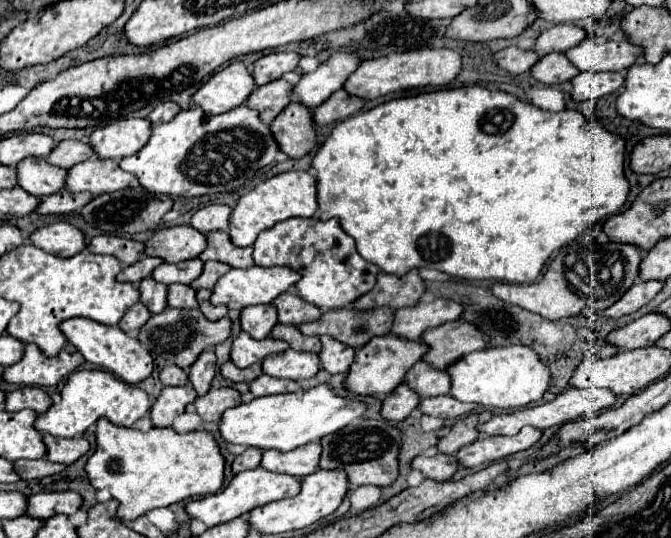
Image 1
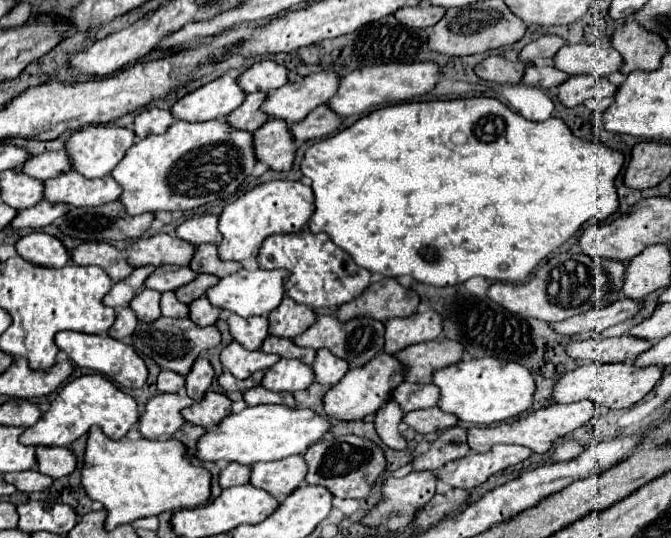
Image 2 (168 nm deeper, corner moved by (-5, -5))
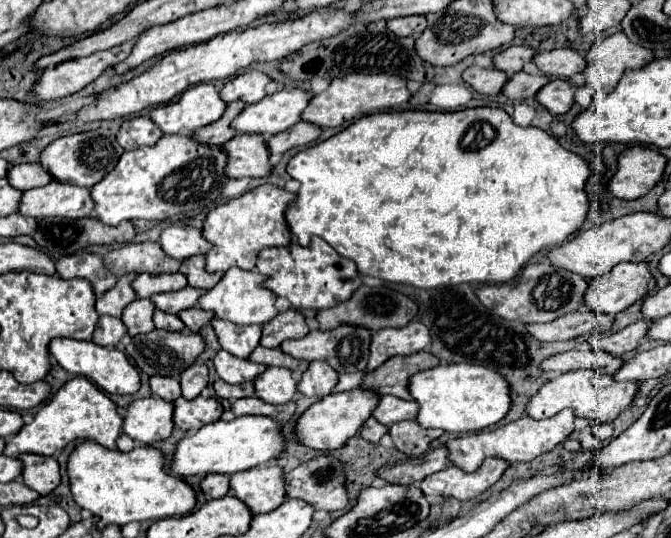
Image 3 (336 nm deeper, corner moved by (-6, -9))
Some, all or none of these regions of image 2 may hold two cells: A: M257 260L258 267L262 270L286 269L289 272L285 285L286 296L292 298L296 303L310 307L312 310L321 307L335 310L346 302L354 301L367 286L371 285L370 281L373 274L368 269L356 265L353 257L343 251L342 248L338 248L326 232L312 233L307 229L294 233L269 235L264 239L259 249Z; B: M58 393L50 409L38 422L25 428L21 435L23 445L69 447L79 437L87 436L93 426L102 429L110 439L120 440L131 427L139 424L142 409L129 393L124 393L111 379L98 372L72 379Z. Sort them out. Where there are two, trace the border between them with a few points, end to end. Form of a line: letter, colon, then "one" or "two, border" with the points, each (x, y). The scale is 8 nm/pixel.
A: one
B: one

